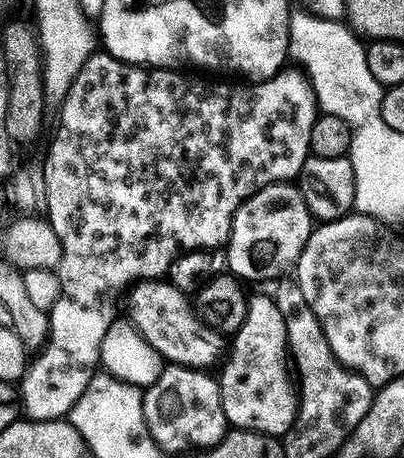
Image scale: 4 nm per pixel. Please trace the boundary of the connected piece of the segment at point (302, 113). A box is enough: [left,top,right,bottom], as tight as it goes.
[21,52,317,422]

